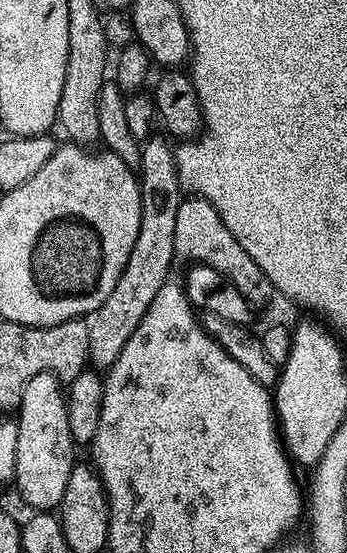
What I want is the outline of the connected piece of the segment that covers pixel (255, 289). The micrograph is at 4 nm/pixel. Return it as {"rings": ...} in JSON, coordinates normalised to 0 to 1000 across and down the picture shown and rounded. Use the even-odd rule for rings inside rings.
{"rings":[[[568,358],[527,360],[519,380],[507,380],[507,445],[504,458],[545,474],[599,477],[628,492],[646,494],[663,508],[692,524],[692,532],[709,533],[715,546],[735,553],[761,553],[761,530],[781,530],[775,506],[715,467],[715,452],[669,430],[669,416],[646,409],[622,373],[611,373],[597,362]]]}

